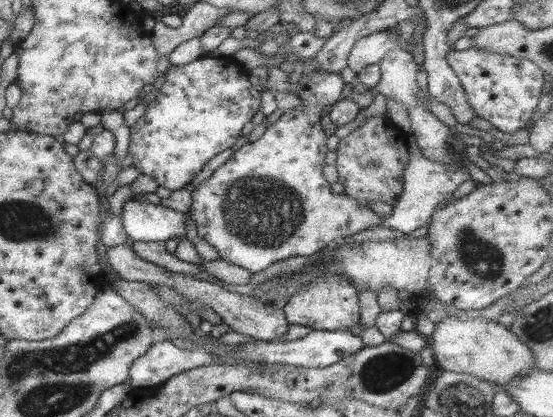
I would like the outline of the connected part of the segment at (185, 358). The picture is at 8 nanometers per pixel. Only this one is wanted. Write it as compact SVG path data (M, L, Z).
M169 339L153 343L144 356L139 356L129 368L126 381L131 387L152 389L184 371L216 363L214 356L195 346L191 351L179 349Z

